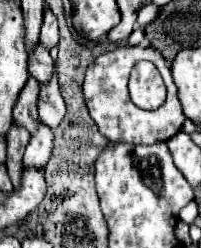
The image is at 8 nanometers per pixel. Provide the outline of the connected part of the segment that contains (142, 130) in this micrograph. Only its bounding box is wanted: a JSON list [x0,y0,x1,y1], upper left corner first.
[84,46,184,144]

